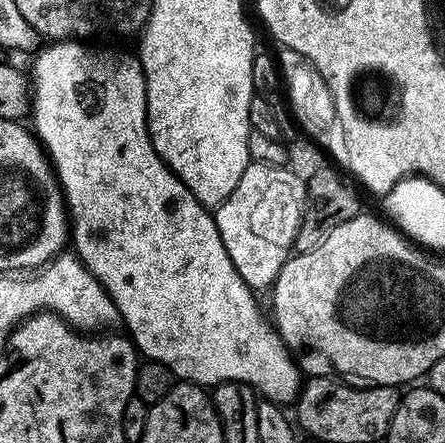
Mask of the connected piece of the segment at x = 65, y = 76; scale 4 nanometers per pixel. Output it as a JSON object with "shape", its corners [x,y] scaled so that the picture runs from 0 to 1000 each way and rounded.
{"shape":[[[126,90],[112,93],[108,99],[94,102],[90,111],[72,124],[74,158],[70,156],[70,291],[83,307],[85,321],[101,334],[103,348],[110,350],[110,361],[119,370],[119,391],[126,393],[130,411],[137,415],[137,433],[146,440],[146,463],[160,503],[160,546],[162,553],[173,553],[169,562],[171,580],[180,582],[193,605],[222,632],[222,641],[231,641],[231,650],[249,668],[249,677],[258,686],[270,725],[281,725],[279,743],[285,747],[288,761],[297,763],[299,779],[308,783],[310,792],[337,817],[364,817],[373,831],[380,833],[400,856],[413,858],[425,867],[485,867],[490,862],[548,862],[553,871],[571,874],[580,892],[593,894],[607,907],[625,912],[656,910],[665,901],[679,869],[681,844],[672,833],[661,806],[649,797],[640,783],[640,770],[631,765],[629,754],[622,752],[611,725],[587,702],[587,691],[578,684],[580,666],[569,652],[551,639],[546,623],[537,623],[537,614],[528,614],[528,596],[519,596],[519,578],[510,578],[510,560],[501,560],[501,542],[492,533],[492,515],[488,512],[485,490],[461,467],[431,433],[411,415],[411,406],[402,406],[393,397],[393,388],[384,377],[362,359],[357,343],[348,343],[344,318],[335,305],[335,273],[330,271],[330,208],[326,205],[326,165],[317,151],[315,129],[306,120],[288,122],[281,113],[216,113],[216,102],[193,99],[182,90],[157,90],[151,95],[130,95]]]}

